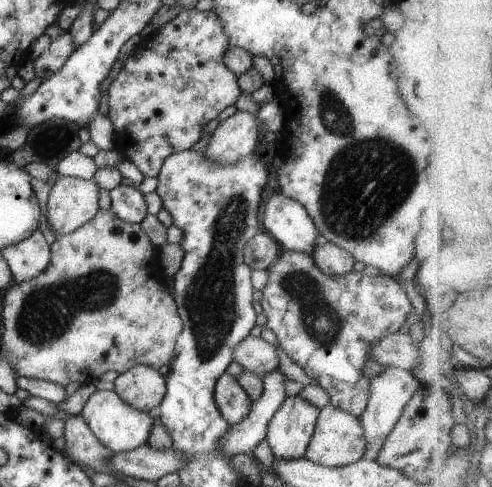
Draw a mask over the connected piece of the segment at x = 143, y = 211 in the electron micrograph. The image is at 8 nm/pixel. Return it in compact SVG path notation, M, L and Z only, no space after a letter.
M116 183L108 191L110 208L119 220L140 223L148 215L143 194L137 188Z

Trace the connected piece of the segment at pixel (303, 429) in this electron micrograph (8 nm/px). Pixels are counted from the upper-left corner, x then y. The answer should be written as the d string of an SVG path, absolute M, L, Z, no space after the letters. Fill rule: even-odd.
M291 395L283 399L268 420L265 440L272 455L281 460L301 458L313 434L319 408Z

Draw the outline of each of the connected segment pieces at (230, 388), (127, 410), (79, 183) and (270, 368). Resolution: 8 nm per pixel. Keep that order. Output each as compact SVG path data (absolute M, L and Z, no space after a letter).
M225 372L215 382L213 391L215 406L223 420L233 426L249 414L252 401L247 398L236 378Z
M95 391L87 402L83 404L81 412L79 412L89 430L99 443L103 444L105 450L109 449L113 453L130 451L131 449L141 446L147 442L147 436L151 432L153 426L154 413L139 412L135 408L131 408L129 404L125 404L115 391Z
M59 175L50 186L43 220L55 236L65 236L83 226L97 211L99 187L91 179Z
M247 335L233 350L232 360L259 377L277 372L277 349L261 337Z

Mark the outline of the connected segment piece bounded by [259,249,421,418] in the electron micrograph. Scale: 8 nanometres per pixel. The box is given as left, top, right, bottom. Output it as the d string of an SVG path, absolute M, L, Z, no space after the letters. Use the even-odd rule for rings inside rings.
M282 249L279 256L267 266L267 282L261 288L259 304L265 315L263 327L275 334L277 346L309 376L325 392L329 392L329 404L339 408L355 418L359 418L365 410L368 399L369 379L363 376L361 368L370 357L367 352L371 346L383 336L397 332L405 318L416 306L418 301L407 299L398 279L379 273L366 276L362 272L351 271L343 276L327 276L323 274L311 255L303 252Z

